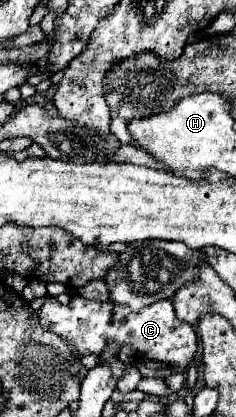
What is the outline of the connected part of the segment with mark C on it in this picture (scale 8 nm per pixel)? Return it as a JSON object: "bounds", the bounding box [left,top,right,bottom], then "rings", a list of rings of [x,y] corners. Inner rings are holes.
{"bounds":[39,294,197,372],"rings":[[[47,294],[45,304],[39,310],[39,324],[69,342],[75,348],[77,356],[99,356],[109,342],[115,342],[117,346],[131,346],[137,360],[163,362],[179,372],[185,372],[197,354],[195,326],[175,316],[171,300],[157,300],[141,308],[139,312],[129,312],[129,308],[123,304],[95,302],[81,296],[73,296],[73,300],[63,306],[57,302],[55,296]]]}

